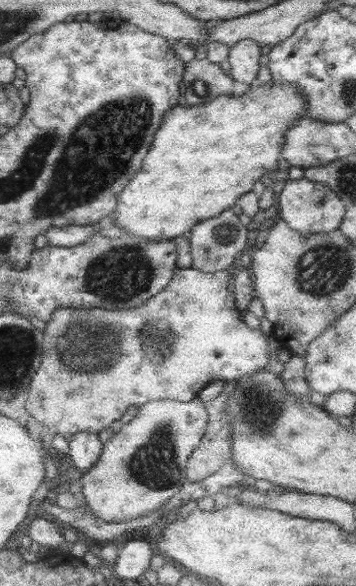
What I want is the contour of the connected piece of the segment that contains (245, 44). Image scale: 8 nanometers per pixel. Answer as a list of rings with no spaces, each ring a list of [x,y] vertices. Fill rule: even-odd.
[[[243,39],[233,43],[229,49],[227,61],[231,67],[231,77],[234,82],[252,84],[257,80],[260,70],[260,52],[259,46],[254,40]]]

